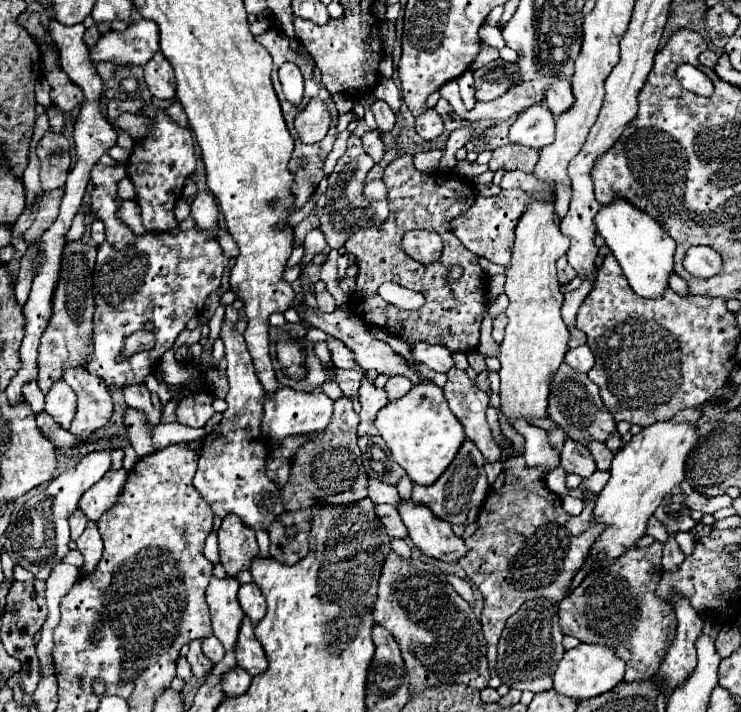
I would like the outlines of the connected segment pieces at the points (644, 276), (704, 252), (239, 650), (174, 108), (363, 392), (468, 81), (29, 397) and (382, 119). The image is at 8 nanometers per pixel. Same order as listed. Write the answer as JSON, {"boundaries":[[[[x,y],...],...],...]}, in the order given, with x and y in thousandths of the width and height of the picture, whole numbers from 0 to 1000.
{"boundaries":[[[[831,281],[810,292],[802,312],[807,329],[815,331],[818,346],[842,379],[842,388],[848,390],[853,407],[866,419],[896,416],[896,410],[901,407],[901,390],[910,385],[912,340],[891,320],[891,315],[885,315],[885,309],[880,309],[872,298],[864,298],[858,289],[842,281]]],[[[934,346],[923,365],[926,379],[942,390],[958,390],[974,379],[974,362],[955,346]]],[[[329,868],[324,879],[324,893],[318,904],[318,927],[321,927],[321,935],[329,938],[337,949],[348,949],[351,944],[362,941],[362,927],[356,921],[351,902],[343,893],[343,876],[335,868]]],[[[235,143],[227,154],[224,154],[224,160],[232,166],[232,169],[238,169],[238,174],[246,174],[246,177],[254,177],[254,169],[251,169],[251,160],[248,160],[248,154],[246,154],[246,149],[240,146],[240,143]]],[[[489,534],[486,542],[486,598],[483,598],[483,612],[507,612],[510,604],[505,598],[507,581],[524,567],[524,559],[516,545],[507,545],[502,537]]],[[[629,98],[619,110],[617,117],[621,125],[621,135],[629,149],[629,154],[637,154],[642,146],[640,108],[637,98]]],[[[46,532],[30,545],[30,555],[34,563],[42,570],[45,579],[53,580],[61,572],[61,555],[51,545],[50,532]]],[[[507,140],[507,143],[499,149],[499,154],[502,154],[505,166],[507,166],[507,177],[510,177],[513,185],[526,185],[526,183],[532,180],[534,166],[532,166],[532,160],[529,160],[529,154],[526,154],[526,149],[524,149],[521,143]]]]}

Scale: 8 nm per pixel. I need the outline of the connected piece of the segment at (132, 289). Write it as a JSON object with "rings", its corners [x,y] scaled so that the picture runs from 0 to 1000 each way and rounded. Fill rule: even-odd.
{"rings":[[[127,230],[121,242],[127,267],[124,267],[124,295],[135,303],[135,309],[143,315],[143,340],[132,348],[132,362],[130,362],[130,376],[127,376],[127,419],[130,419],[130,444],[127,444],[127,497],[124,506],[119,508],[119,522],[127,528],[135,528],[146,542],[175,542],[175,539],[194,539],[194,531],[208,522],[208,514],[219,503],[224,492],[229,492],[240,475],[240,469],[251,461],[251,452],[262,444],[270,444],[275,435],[275,421],[281,413],[291,404],[297,404],[297,390],[302,376],[308,374],[308,362],[300,357],[300,348],[294,337],[283,334],[267,320],[240,326],[235,329],[194,329],[194,331],[181,331],[178,323],[165,315],[157,306],[157,295],[165,287],[165,281],[157,272],[157,258],[170,250],[170,233],[138,233]],[[200,452],[208,455],[208,469],[211,469],[211,486],[200,494],[186,494],[165,508],[157,508],[162,500],[162,489],[167,478],[194,461]]]}

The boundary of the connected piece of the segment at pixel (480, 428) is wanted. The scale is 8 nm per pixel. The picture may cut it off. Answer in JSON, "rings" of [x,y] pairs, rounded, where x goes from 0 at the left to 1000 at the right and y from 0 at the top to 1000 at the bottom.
{"rings":[[[615,517],[605,522],[605,537],[596,548],[607,576],[623,593],[629,604],[629,615],[634,615],[645,626],[645,632],[653,638],[656,646],[669,649],[677,635],[664,618],[664,604],[656,593],[659,553],[645,548],[629,522]]]}

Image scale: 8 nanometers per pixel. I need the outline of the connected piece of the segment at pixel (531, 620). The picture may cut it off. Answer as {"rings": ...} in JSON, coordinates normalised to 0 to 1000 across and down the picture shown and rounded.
{"rings":[[[715,843],[702,854],[683,876],[675,904],[672,904],[672,930],[669,944],[680,961],[696,969],[737,972],[745,966],[745,949],[750,933],[761,921],[758,885],[753,876],[753,857],[740,843]]]}

